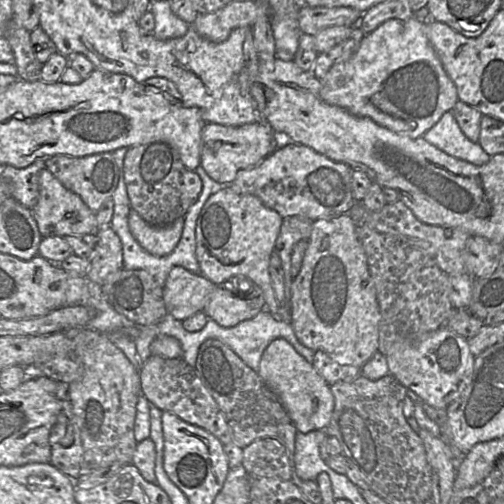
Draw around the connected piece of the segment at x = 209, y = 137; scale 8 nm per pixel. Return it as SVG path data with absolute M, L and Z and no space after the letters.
M265 122L241 126L205 123L201 131L201 167L218 185L231 185L242 170L251 169L271 155L283 141Z

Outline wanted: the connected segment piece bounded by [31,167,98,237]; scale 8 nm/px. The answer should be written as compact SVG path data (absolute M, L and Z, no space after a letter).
M45 167L39 174L39 197L31 210L42 237L85 235L94 233L97 226L95 213L75 193L66 189Z

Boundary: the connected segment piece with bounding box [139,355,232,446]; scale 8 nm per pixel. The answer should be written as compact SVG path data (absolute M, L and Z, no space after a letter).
M151 355L139 370L140 393L162 412L170 412L181 420L203 428L223 446L232 442L227 420L196 370L184 360Z

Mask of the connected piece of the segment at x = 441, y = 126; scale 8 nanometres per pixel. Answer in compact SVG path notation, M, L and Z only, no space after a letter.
M452 111L445 112L423 138L447 155L476 166L482 166L490 159L478 142L471 142L465 136Z

